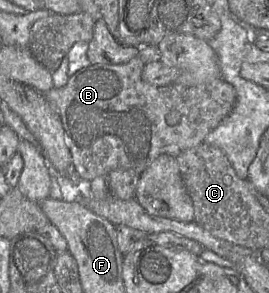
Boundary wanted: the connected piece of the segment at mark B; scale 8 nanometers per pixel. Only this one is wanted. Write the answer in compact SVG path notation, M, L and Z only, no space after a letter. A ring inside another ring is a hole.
M138 56L124 64L90 64L71 75L63 87L52 87L43 93L60 116L73 172L80 180L91 182L96 177L108 176L115 169L132 169L141 174L162 154L176 157L203 143L207 135L231 113L236 103L234 87L222 79L196 86L174 83L155 86L142 79L144 67L145 63ZM171 111L177 111L181 116L180 122L174 126L166 122Z

